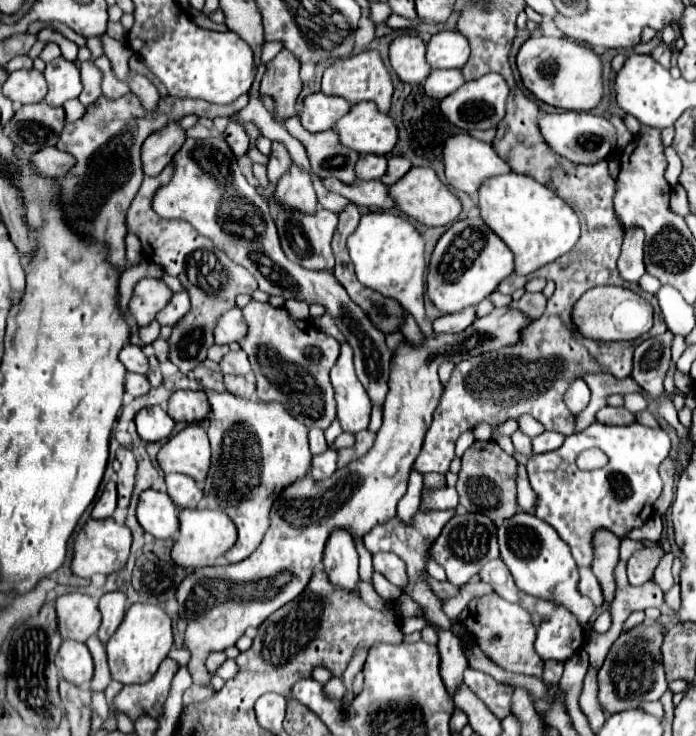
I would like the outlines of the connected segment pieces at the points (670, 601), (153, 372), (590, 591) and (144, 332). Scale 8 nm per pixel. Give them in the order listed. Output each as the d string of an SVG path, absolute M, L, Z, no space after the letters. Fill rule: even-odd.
M674 584L674 586L666 592L664 600L666 600L666 604L668 604L672 610L678 610L678 608L680 608L680 586Z
M150 356L148 360L150 360L150 370L148 370L146 378L150 380L150 386L152 386L152 388L158 388L158 386L162 384L162 374L160 374L160 370L158 370L158 360L156 360L154 356Z
M578 568L578 572L580 572L580 592L584 596L588 596L596 606L602 606L602 602L604 602L602 588L600 588L596 576L592 574L592 570L590 568Z
M152 320L148 326L142 326L142 328L138 330L138 336L140 336L140 340L142 340L144 346L152 344L152 342L160 336L160 324L158 324L156 320Z

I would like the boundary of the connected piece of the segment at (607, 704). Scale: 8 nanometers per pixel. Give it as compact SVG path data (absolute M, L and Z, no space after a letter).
M658 624L648 628L636 626L634 630L620 634L620 638L614 642L598 672L598 700L608 716L612 712L640 708L642 702L660 700L660 696L668 690L668 682L664 678L664 668L660 662L660 646L662 628Z

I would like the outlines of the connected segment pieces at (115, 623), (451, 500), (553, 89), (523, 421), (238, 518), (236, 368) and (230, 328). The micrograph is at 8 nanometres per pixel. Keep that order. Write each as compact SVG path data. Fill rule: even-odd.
M108 592L100 598L98 608L102 612L102 626L98 630L98 638L106 642L122 622L126 612L126 594L124 592Z
M442 488L428 492L428 498L422 498L422 508L426 510L454 510L458 508L458 492L456 488Z
M530 36L516 58L524 86L542 102L562 108L588 112L596 108L604 96L602 84L602 60L600 56L568 38Z
M522 416L520 420L518 420L518 424L520 424L520 430L524 432L524 434L528 434L530 438L534 438L534 436L538 436L538 434L542 434L546 428L538 422L538 420L534 420L532 416Z
M206 390L206 396L210 400L214 416L208 428L208 438L212 446L212 466L206 478L204 494L208 496L208 506L218 510L222 508L238 528L236 544L224 554L226 560L232 564L244 560L260 546L262 536L268 528L268 510L274 498L280 494L280 490L290 482L308 474L312 460L312 454L308 450L308 428L300 424L294 416L290 416L282 404L244 400L238 396L230 396L230 392L216 392L216 390Z
M238 350L238 352L228 352L222 360L220 360L220 370L224 374L248 374L250 372L250 362L246 352Z
M232 308L228 312L224 312L224 316L220 316L220 320L216 322L214 328L214 342L216 344L230 344L230 342L238 342L246 336L248 326L242 318L240 308Z

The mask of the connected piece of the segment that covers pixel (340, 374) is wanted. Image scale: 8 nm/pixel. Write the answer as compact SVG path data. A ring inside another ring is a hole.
M344 342L340 346L340 355L332 372L332 386L338 402L338 420L344 432L356 434L368 426L372 402L364 392L364 386L356 378L352 364L352 348Z

